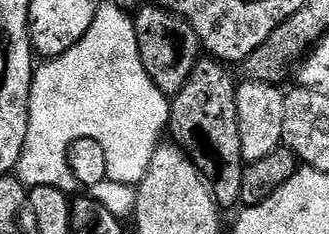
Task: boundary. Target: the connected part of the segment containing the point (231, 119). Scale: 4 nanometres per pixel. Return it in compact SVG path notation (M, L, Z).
M211 56L201 57L170 102L171 141L187 154L210 183L212 196L220 208L240 202L242 167L245 165L236 123L238 82L228 75L228 70L225 63Z

